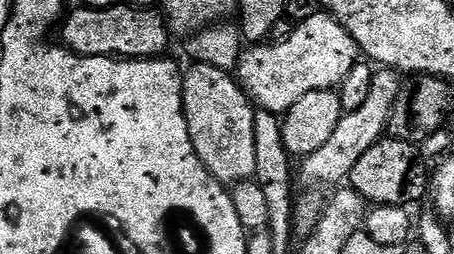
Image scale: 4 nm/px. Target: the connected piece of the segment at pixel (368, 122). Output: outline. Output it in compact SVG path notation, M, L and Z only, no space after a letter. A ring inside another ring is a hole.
M390 69L376 70L373 77L373 89L369 89L369 97L365 100L365 105L356 111L348 111L343 116L343 120L333 129L329 141L317 149L317 153L306 156L303 163L303 179L307 183L331 183L339 185L350 180L353 173L353 165L361 161L362 155L373 149L377 141L388 134L387 122L389 113L393 113L393 101L397 101L397 93L401 86L401 79L396 72Z

